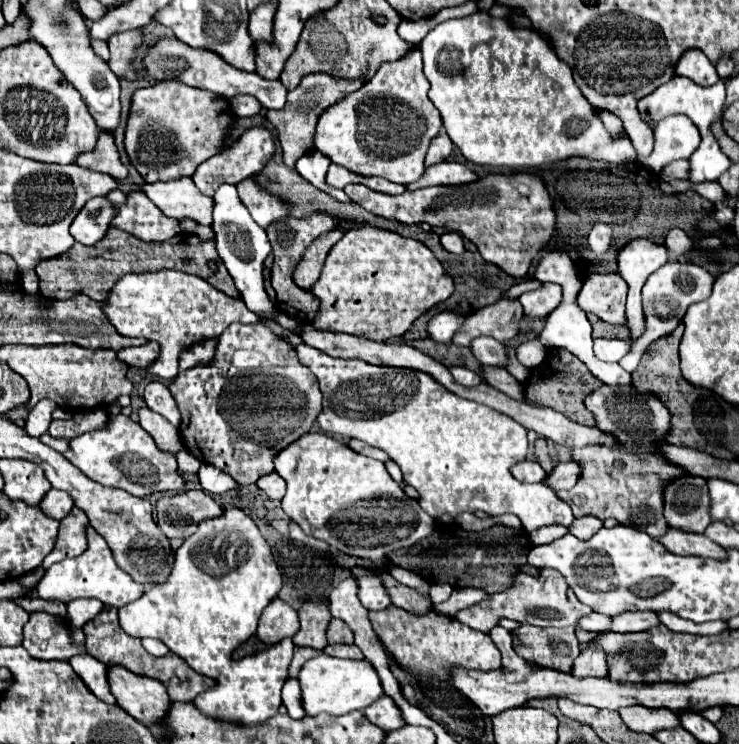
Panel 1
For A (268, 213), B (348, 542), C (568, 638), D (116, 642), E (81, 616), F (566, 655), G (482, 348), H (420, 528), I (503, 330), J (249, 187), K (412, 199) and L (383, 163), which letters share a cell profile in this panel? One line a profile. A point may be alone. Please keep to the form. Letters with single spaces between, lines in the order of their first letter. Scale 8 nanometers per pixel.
A J
B H
C F
D
E
G
I
K
L

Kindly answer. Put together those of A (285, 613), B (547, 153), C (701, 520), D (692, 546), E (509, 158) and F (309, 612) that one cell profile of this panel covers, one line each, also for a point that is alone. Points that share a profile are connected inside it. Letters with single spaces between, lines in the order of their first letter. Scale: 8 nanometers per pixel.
A
B E
C
D
F

